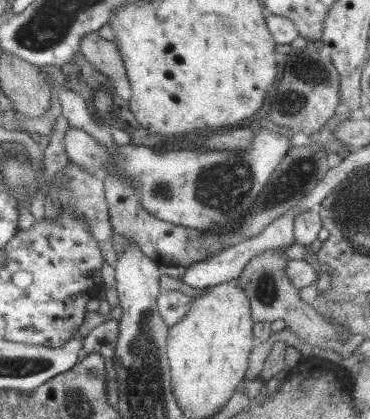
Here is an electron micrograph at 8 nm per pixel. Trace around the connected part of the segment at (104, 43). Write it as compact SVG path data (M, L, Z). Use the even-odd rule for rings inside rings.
M99 32L87 33L80 51L108 77L127 78L127 67L116 41L104 39Z

